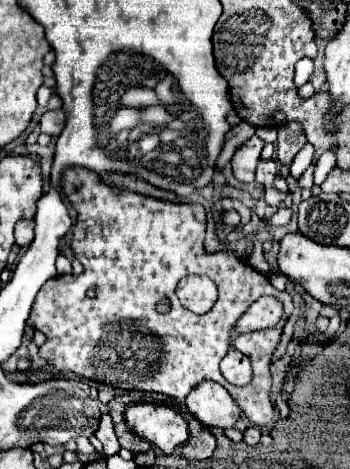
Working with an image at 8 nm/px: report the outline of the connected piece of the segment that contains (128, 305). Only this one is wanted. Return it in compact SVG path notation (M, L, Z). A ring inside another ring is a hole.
M69 167L61 175L61 187L73 209L77 211L77 223L73 227L73 241L71 249L75 259L83 259L85 271L81 275L59 275L49 279L31 309L33 325L41 325L41 331L47 335L45 345L41 347L41 357L47 359L57 371L73 371L87 379L107 383L121 389L137 389L137 391L157 391L165 393L177 401L183 401L185 395L201 381L211 379L223 385L229 395L237 401L241 411L249 417L251 423L263 427L273 417L271 405L271 353L277 349L283 333L283 325L293 311L293 301L287 291L277 291L269 283L265 275L249 267L249 263L241 261L233 253L213 253L207 255L203 249L205 241L205 227L207 215L203 205L199 203L171 203L161 201L155 197L145 197L133 191L109 187L103 179L85 167ZM185 275L207 275L219 289L217 305L205 313L195 315L187 311L177 299L177 283ZM87 289L97 289L97 297L89 299L85 293ZM263 295L271 295L283 303L283 317L275 327L253 331L239 335L233 341L233 347L247 355L255 363L255 377L245 387L231 385L219 371L221 359L227 355L227 339L233 323L249 309L253 301ZM161 299L169 299L171 311L161 315L157 313L155 305Z

